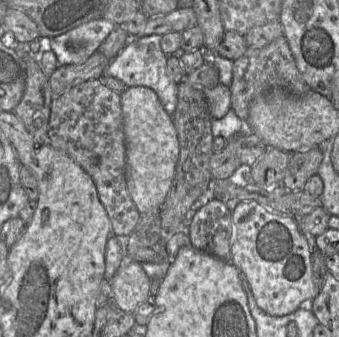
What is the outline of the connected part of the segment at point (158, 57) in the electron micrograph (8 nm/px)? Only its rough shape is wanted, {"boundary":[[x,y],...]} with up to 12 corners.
{"boundary":[[160,35],[130,37],[103,74],[152,89],[171,117],[178,84]]}

